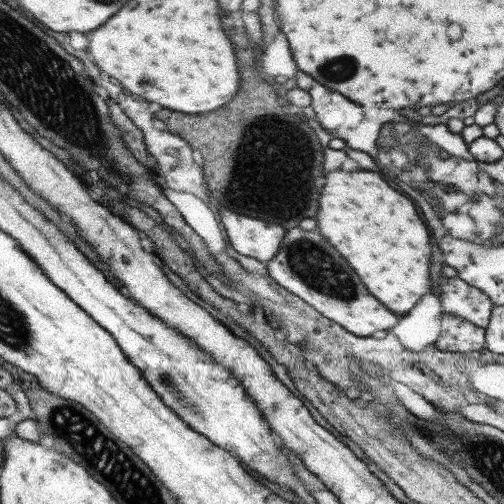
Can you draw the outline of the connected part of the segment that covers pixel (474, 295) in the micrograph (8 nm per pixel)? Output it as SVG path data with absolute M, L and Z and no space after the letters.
M458 277L447 278L440 287L436 287L435 295L440 300L442 314L464 318L482 328L488 326L495 305L478 288Z

